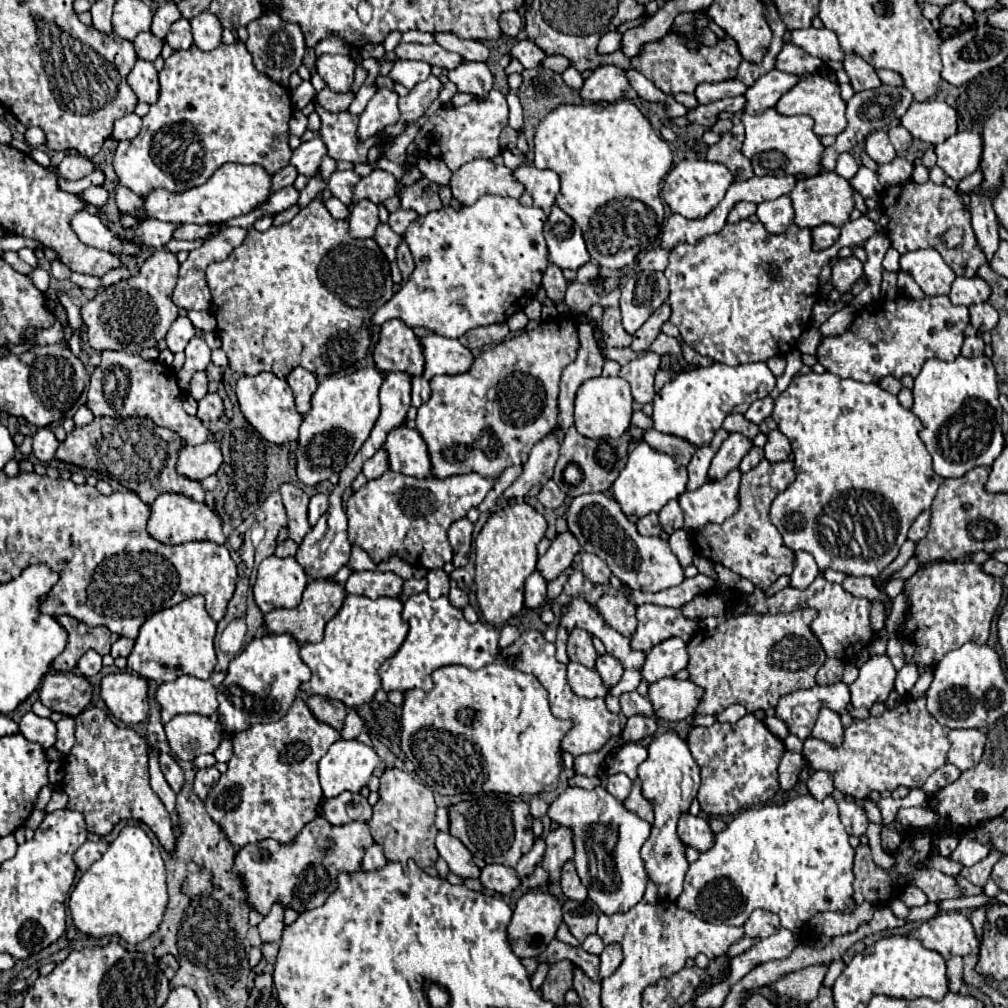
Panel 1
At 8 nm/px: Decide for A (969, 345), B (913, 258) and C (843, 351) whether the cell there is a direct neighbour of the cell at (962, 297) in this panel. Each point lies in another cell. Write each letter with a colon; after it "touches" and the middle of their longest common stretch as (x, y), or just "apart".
A: apart
B: touches (951, 285)
C: touches (954, 304)

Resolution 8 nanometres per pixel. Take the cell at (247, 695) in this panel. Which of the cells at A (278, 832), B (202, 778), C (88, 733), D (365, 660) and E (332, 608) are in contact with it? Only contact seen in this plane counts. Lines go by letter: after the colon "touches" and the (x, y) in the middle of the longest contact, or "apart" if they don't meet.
A: touches (269, 721)
B: apart
C: apart
D: touches (308, 667)
E: touches (289, 634)

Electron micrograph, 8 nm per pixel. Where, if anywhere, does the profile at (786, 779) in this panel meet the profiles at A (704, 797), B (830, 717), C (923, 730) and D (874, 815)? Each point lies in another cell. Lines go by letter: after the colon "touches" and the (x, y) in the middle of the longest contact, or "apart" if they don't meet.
A: touches (777, 771)
B: apart
C: touches (804, 758)
D: apart

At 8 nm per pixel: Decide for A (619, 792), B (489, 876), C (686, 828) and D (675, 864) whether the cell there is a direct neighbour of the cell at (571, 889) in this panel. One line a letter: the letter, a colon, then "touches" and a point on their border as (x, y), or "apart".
A: apart
B: apart
C: apart
D: apart

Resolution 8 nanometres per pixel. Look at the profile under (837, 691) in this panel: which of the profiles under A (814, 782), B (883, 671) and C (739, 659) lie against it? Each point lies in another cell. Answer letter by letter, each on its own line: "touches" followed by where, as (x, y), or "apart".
A: apart
B: touches (849, 693)
C: touches (793, 691)

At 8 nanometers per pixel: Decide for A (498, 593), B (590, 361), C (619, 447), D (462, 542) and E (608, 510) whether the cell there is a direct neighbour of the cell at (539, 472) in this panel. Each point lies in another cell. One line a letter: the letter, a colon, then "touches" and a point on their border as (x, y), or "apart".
A: touches (516, 500)
B: touches (556, 438)
C: touches (556, 460)
D: apart
E: apart

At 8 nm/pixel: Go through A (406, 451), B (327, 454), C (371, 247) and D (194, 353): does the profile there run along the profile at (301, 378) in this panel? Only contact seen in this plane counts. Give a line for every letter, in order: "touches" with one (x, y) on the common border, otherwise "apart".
A: apart
B: touches (310, 400)
C: touches (304, 369)
D: apart

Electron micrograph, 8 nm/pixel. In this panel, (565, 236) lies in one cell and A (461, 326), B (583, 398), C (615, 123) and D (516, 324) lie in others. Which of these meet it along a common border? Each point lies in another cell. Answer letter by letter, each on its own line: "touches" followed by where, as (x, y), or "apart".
A: touches (544, 239)
B: apart
C: touches (577, 226)
D: apart

